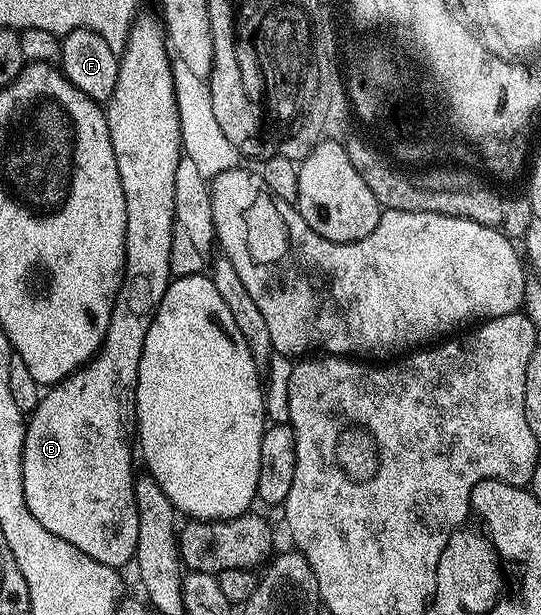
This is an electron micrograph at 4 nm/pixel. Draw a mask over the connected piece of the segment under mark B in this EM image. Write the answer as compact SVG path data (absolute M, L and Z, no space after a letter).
M139 16L130 27L130 34L126 36L126 43L120 53L118 63L119 75L115 85L115 91L105 106L106 122L108 131L112 139L112 151L116 155L116 165L120 167L120 179L125 189L126 195L126 214L128 223L126 224L126 276L122 282L122 292L114 306L114 313L110 317L110 326L106 332L106 338L102 340L102 347L98 354L92 358L81 369L77 369L71 377L65 377L57 385L47 388L44 396L39 400L34 412L29 414L26 421L26 439L24 441L24 451L22 452L22 478L24 479L24 499L28 503L28 511L36 518L45 529L52 535L72 543L84 555L96 559L100 563L110 565L116 570L121 570L122 565L126 565L135 560L138 556L138 536L140 535L140 519L138 518L138 508L134 498L134 457L136 461L136 414L138 411L138 372L140 371L140 361L144 351L145 339L148 329L152 327L156 311L164 299L166 289L172 280L170 272L170 256L172 255L172 239L176 222L174 219L174 192L176 191L176 167L184 156L181 119L177 109L176 91L173 85L173 67L171 65L172 53L168 48L168 38L164 32L164 25L157 16Z

